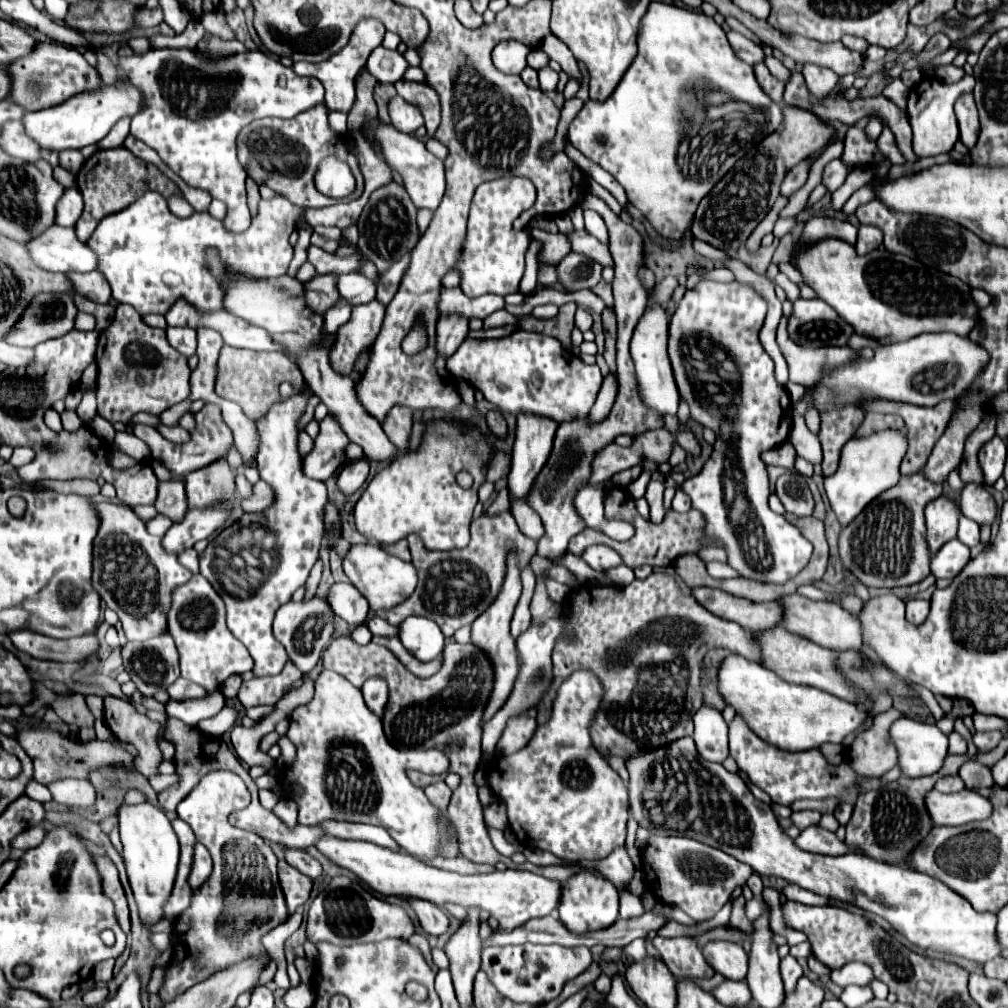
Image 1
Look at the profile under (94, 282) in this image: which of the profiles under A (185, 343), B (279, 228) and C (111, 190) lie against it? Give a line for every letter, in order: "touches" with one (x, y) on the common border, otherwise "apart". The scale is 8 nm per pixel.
A: apart
B: touches (106, 280)
C: apart

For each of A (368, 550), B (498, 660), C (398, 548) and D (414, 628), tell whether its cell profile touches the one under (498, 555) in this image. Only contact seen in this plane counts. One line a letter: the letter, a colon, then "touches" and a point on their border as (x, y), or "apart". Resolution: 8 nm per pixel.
A: touches (415, 586)
B: touches (504, 576)
C: touches (408, 549)
D: touches (429, 619)

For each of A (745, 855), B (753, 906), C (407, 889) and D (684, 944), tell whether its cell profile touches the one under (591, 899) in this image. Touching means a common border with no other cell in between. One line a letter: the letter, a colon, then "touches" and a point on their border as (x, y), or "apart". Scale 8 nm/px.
A: apart
B: apart
C: touches (559, 896)
D: apart

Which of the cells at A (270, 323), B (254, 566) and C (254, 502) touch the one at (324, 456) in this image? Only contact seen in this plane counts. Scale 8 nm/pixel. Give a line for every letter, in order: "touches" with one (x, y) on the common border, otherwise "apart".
A: touches (339, 426)
B: touches (306, 475)
C: apart

